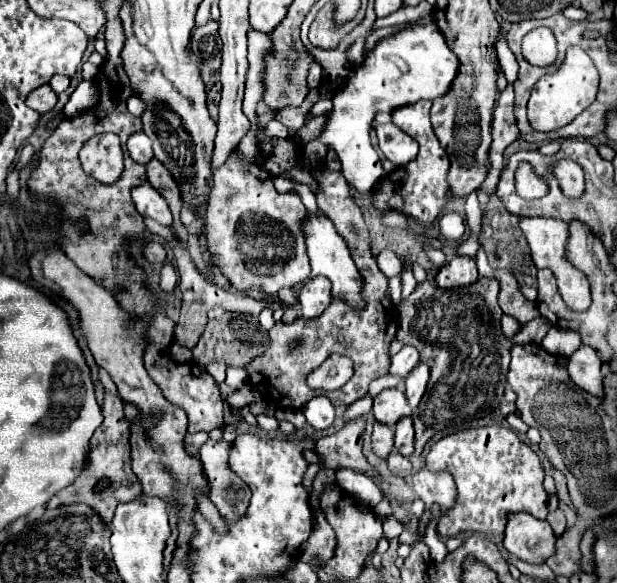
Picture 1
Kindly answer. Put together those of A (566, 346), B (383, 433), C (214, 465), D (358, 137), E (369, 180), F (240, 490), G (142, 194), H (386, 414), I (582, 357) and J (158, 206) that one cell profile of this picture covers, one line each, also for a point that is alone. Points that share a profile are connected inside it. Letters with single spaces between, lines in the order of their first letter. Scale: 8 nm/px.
A
B
C F
D E
G J
H
I

